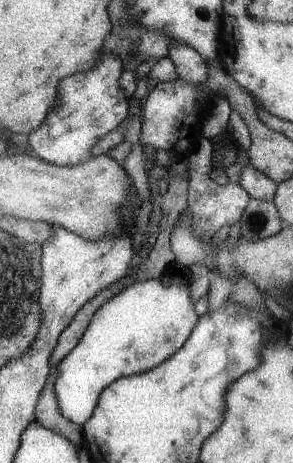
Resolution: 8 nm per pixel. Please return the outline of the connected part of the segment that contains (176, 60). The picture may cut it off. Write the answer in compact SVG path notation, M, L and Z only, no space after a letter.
M172 42L167 49L167 56L174 64L177 79L196 86L207 78L207 65L203 57L188 44Z

